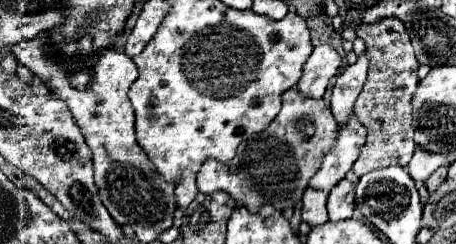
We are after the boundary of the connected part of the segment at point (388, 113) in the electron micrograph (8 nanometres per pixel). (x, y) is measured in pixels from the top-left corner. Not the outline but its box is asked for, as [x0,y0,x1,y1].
[352,17,418,177]

